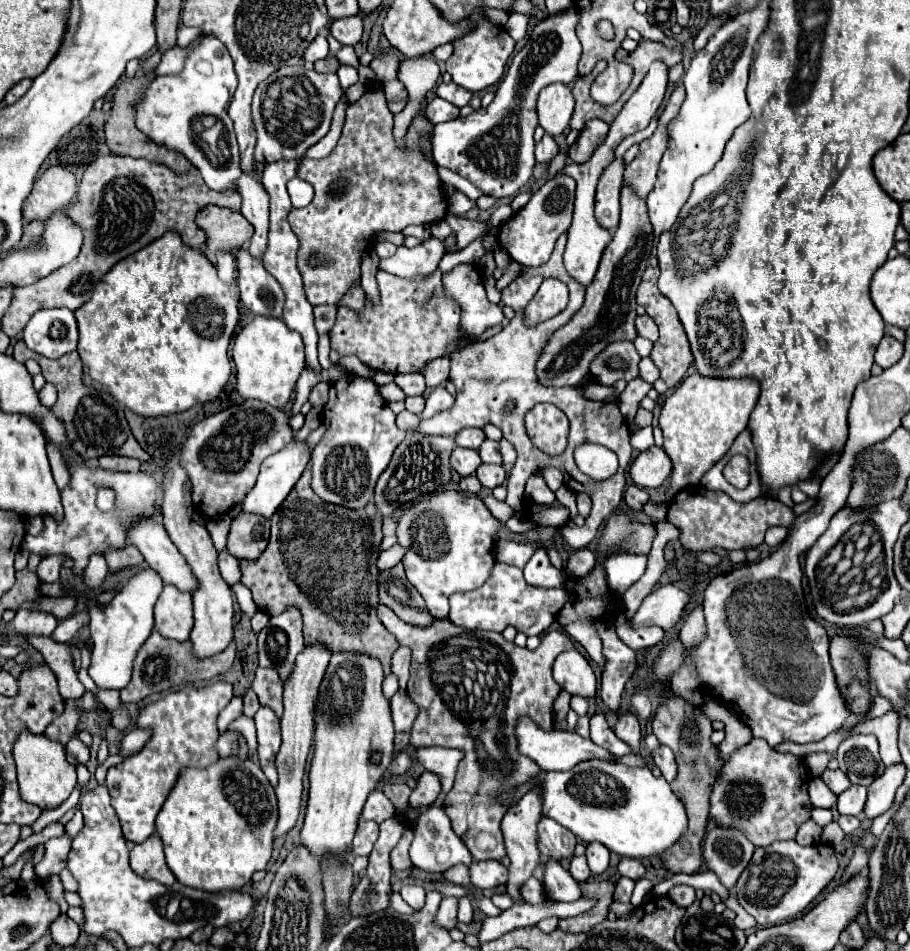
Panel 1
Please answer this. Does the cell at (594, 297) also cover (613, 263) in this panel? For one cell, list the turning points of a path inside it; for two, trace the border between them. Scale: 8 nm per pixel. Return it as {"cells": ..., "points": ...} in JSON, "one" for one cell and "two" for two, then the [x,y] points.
{"cells":"one","points":[[605,280]]}

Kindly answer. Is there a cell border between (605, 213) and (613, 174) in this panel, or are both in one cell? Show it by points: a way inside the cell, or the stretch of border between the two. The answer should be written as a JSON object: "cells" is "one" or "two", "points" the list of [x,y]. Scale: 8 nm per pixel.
{"cells":"one","points":[[607,194]]}

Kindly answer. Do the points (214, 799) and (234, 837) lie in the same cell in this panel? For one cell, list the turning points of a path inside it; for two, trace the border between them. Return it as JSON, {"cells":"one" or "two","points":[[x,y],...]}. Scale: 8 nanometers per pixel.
{"cells":"one","points":[[231,823]]}

